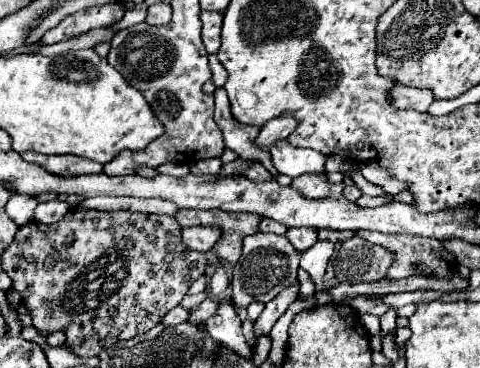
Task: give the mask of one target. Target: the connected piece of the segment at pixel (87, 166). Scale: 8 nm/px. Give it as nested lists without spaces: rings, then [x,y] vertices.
[[[23,152],[25,162],[39,164],[43,170],[55,176],[81,176],[81,174],[101,174],[103,166],[79,156],[41,156],[37,152]]]

